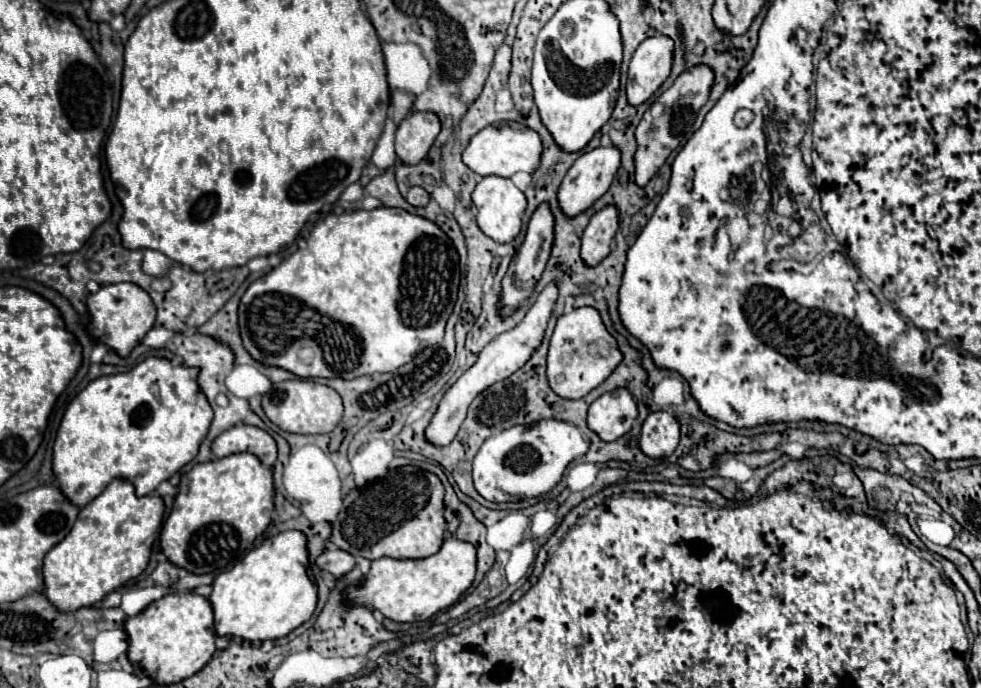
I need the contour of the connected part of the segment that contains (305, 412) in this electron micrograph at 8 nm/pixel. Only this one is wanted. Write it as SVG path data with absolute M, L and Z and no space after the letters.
M304 379L274 383L272 389L262 397L262 409L264 409L266 417L274 425L278 425L282 431L298 433L298 435L330 433L342 419L340 395L326 385L320 385L314 381L304 381Z

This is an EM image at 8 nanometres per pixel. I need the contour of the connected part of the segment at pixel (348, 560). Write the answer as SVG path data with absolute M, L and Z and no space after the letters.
M328 547L318 559L316 565L320 571L328 571L332 573L336 579L342 577L344 573L348 573L354 567L354 557L342 549L336 547Z

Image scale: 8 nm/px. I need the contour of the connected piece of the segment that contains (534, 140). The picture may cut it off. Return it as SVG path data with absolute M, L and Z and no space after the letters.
M496 121L478 131L468 147L462 153L464 165L468 165L476 175L498 175L498 177L512 177L514 173L532 173L538 163L540 163L540 153L542 153L542 143L536 131L518 125L514 121Z

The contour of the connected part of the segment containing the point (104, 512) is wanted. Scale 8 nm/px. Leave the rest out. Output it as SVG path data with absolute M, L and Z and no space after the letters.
M114 479L94 501L80 509L72 531L54 545L42 563L44 575L44 595L62 613L74 613L82 607L90 607L102 601L108 593L122 587L126 581L138 577L150 559L150 549L158 537L158 529L164 517L164 503L160 497L136 497L132 483L124 479Z

